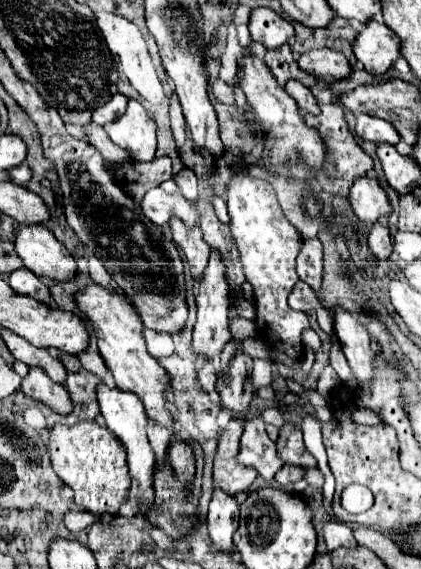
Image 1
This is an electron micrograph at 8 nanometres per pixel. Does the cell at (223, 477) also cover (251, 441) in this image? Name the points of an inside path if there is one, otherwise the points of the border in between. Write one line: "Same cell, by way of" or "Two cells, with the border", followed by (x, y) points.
Two cells, with the border (243, 427), (243, 434), (240, 438), (239, 452), (237, 455), (237, 463), (241, 464), (243, 467), (251, 468), (251, 471), (256, 471), (257, 476)

